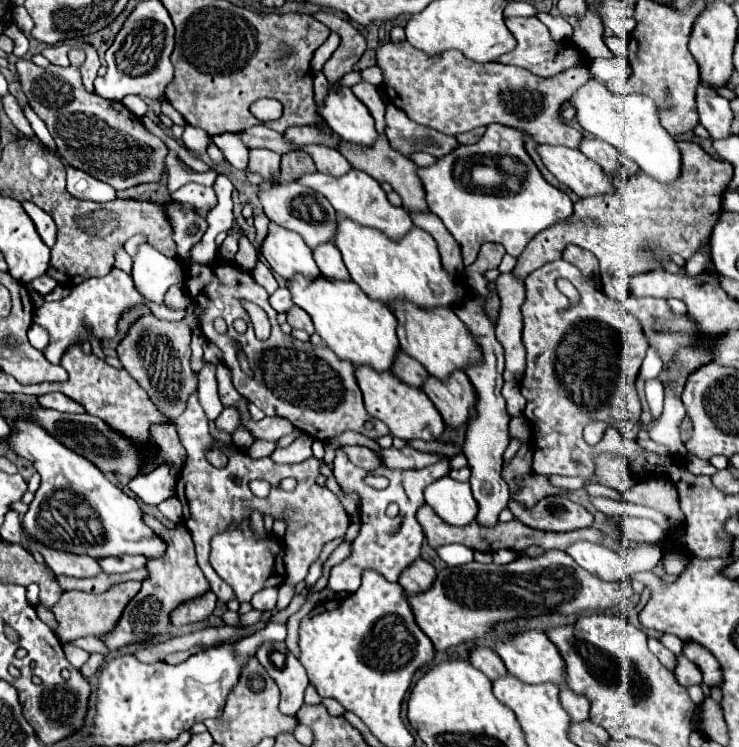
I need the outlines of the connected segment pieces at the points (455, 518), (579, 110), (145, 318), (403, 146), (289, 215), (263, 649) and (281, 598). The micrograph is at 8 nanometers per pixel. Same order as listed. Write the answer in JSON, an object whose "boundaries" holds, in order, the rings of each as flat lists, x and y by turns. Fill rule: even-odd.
{"boundaries":[[[447,477,437,479,423,491,425,503,449,525,467,525,477,517,477,501,471,497,469,483]],[[591,75,591,79,569,97,569,103,575,107,575,117,583,131,623,151,629,161,637,163,657,181,675,181,681,169,681,157,675,139,667,135,659,123,655,101,645,95,613,95,603,83,595,79,595,75]],[[195,305,187,307,187,317,179,323,161,321,151,313,141,315,137,321,131,323,127,335,115,347,123,369,129,371,143,389,151,389,151,399,157,399,155,403,161,401,167,405,169,419,175,419,183,411,183,405,187,401,185,393,193,391,193,377,197,377,189,367,191,345,189,341,181,341,191,339,189,325,197,325,197,317,199,313,195,313]],[[387,105,385,119,387,119,387,129,385,129,387,139,391,147,403,155,411,155,413,151,425,151,439,159,459,147,459,141,455,137,411,121,395,105]],[[293,181,293,183,279,183,273,187,261,187,257,197,259,197,269,221,273,221,277,225,285,225,287,229,299,233,311,249,319,243,333,241,337,213,321,193,315,193,313,189,307,189,305,185]],[[283,641,263,643,257,649,255,657,281,689,280,711,289,716,297,715,297,711,303,705,303,691,309,685,307,673,299,659,287,649],[273,653,277,653,277,657,273,657]],[[284,583,278,593,278,600,276,604,276,608,279,611,285,609,291,602,295,591,295,585]]]}

